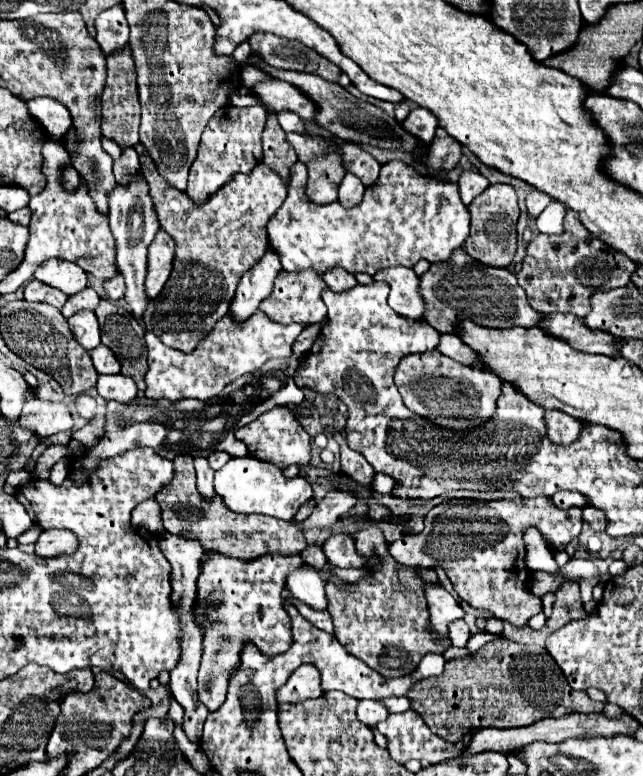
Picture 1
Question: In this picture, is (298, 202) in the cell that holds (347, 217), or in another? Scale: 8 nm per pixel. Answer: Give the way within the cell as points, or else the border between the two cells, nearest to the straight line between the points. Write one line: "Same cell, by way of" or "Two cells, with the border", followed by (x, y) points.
Same cell, by way of (341, 232)

